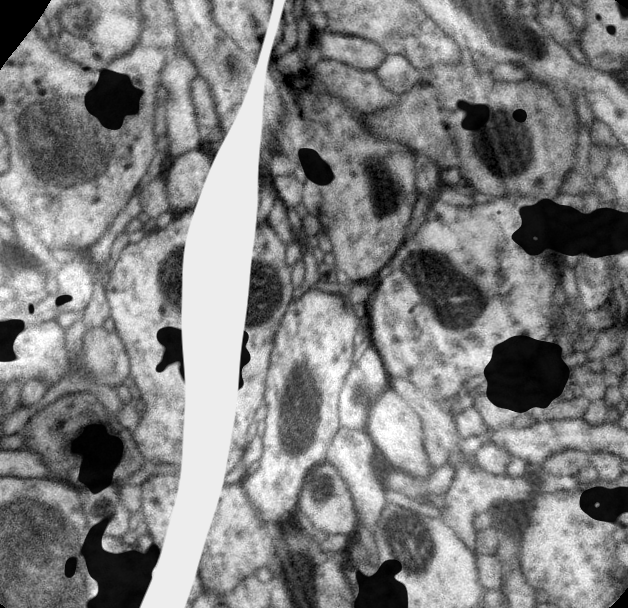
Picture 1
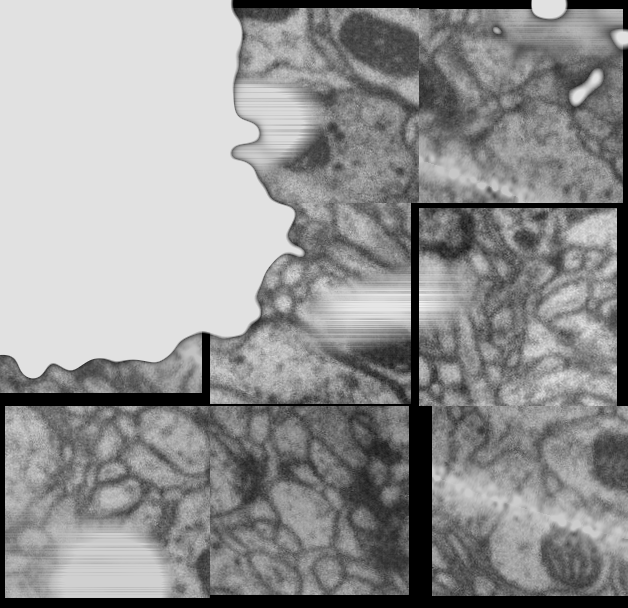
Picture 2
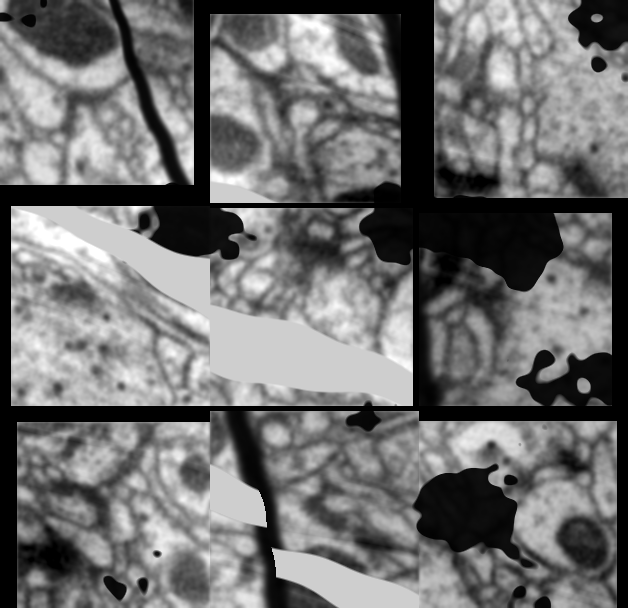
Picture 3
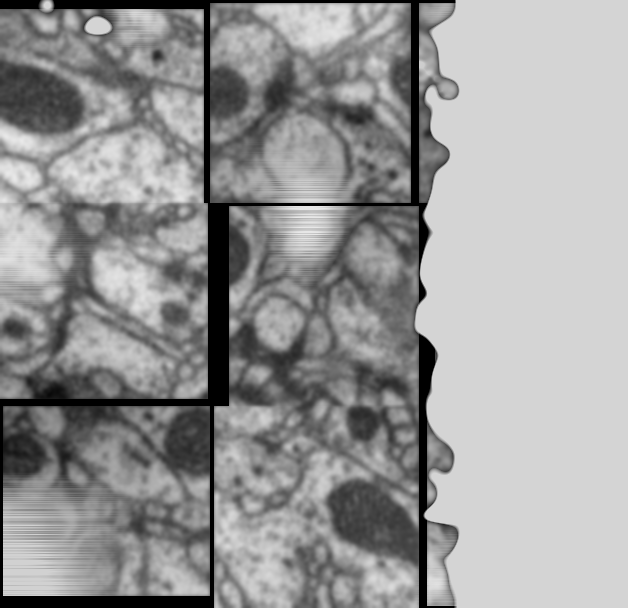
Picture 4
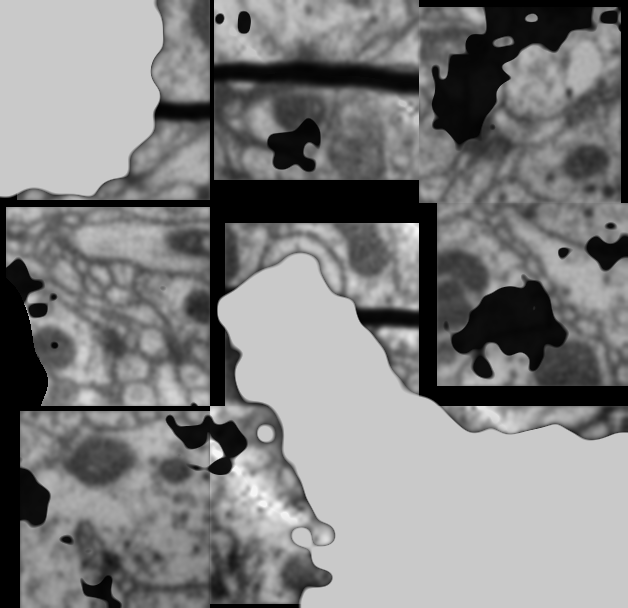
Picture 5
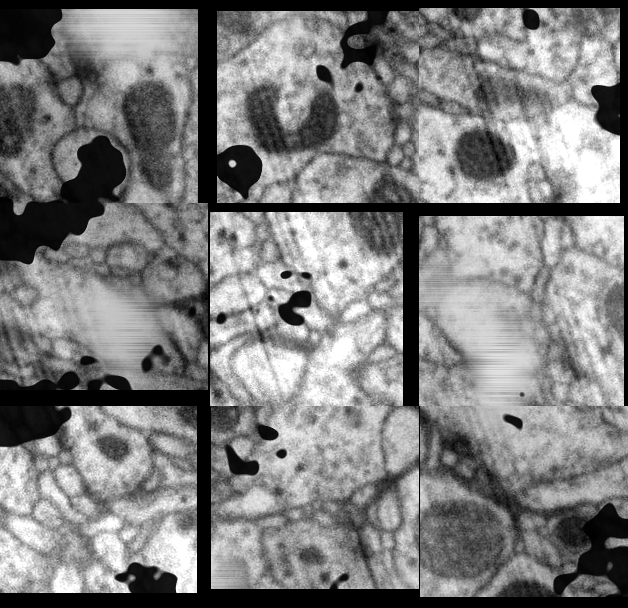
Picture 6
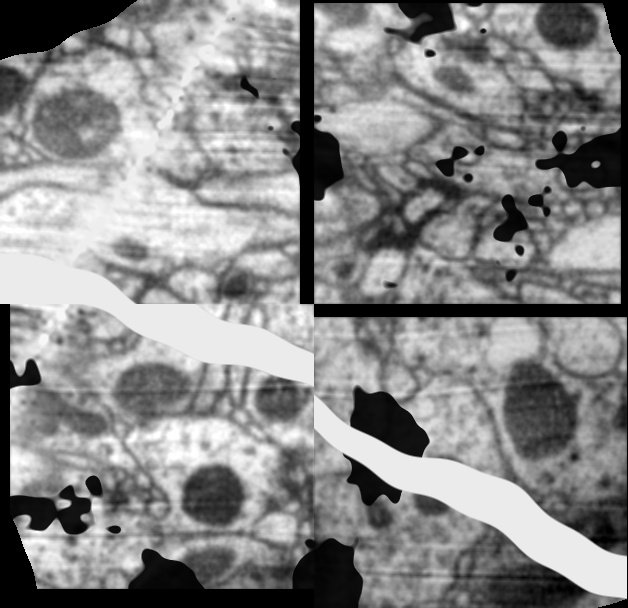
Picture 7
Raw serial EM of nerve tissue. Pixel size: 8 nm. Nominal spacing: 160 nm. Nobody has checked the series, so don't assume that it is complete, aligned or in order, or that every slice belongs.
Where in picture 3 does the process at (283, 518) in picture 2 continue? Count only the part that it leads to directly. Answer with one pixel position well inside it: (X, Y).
(500, 66)

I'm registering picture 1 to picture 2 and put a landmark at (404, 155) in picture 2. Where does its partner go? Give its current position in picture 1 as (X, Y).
(423, 71)

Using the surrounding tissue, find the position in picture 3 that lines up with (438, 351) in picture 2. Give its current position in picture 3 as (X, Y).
(64, 572)

